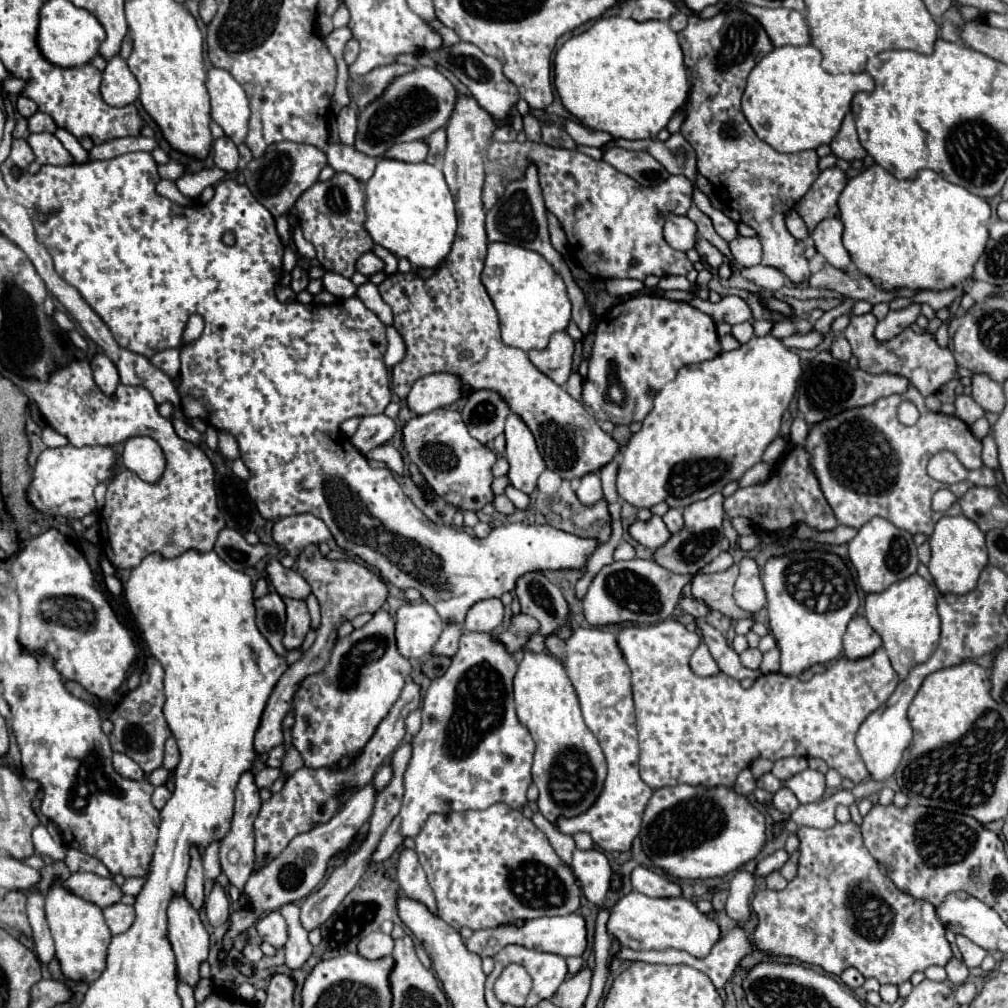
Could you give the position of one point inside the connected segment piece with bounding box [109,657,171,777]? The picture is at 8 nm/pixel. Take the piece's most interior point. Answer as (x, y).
(140, 731)

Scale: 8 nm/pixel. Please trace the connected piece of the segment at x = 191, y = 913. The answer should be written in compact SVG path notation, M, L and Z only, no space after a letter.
M173 895L169 901L167 929L177 957L179 977L195 987L199 983L199 963L205 961L209 953L209 933L185 895Z

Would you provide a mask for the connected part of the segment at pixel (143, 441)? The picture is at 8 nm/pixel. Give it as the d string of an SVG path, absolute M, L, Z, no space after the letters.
M131 437L121 455L123 467L137 473L147 483L157 483L165 471L165 455L151 437Z

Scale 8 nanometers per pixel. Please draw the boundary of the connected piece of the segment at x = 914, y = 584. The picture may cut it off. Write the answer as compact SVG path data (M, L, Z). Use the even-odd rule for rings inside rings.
M917 573L893 583L881 593L869 593L865 599L865 611L869 625L881 635L891 665L901 679L907 677L911 667L927 661L939 645L941 623L937 613L937 591Z

